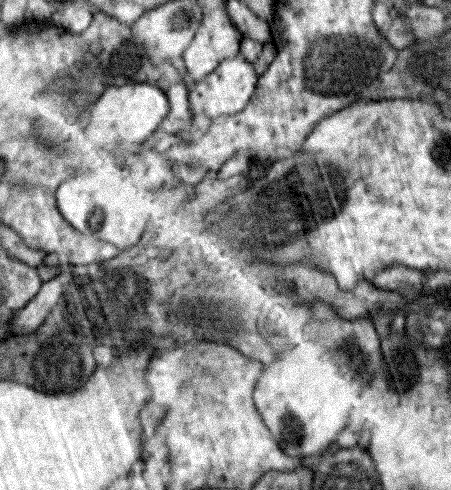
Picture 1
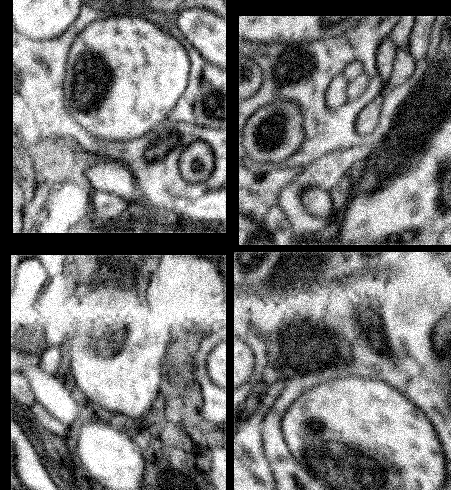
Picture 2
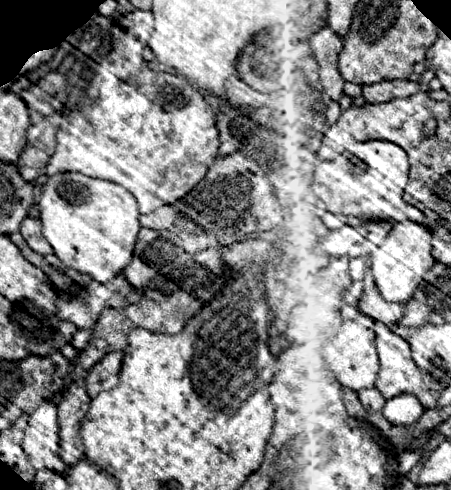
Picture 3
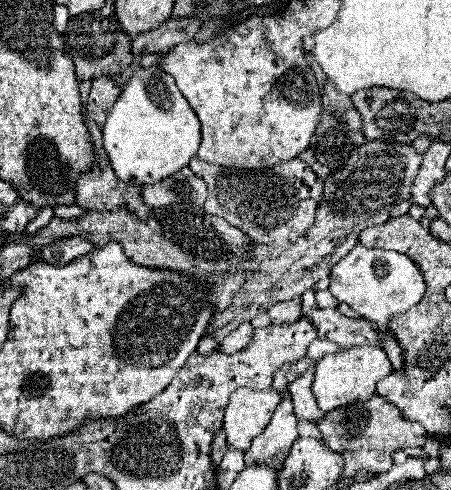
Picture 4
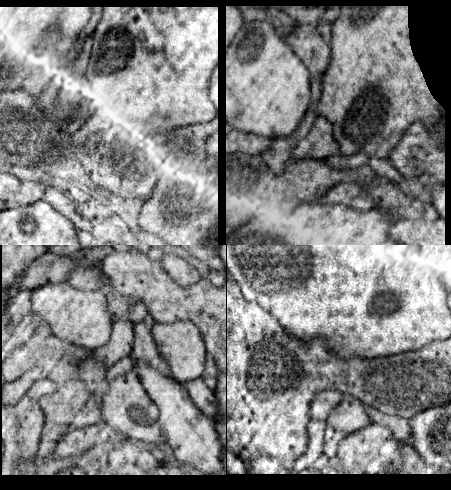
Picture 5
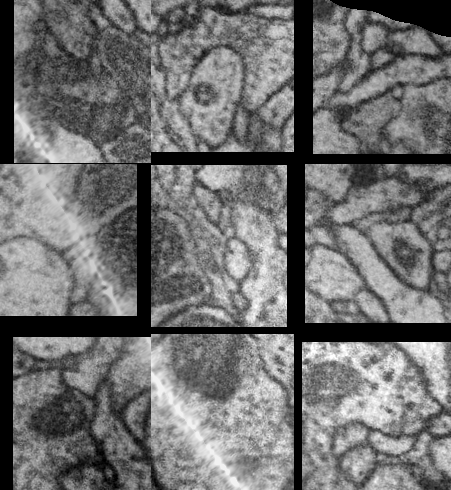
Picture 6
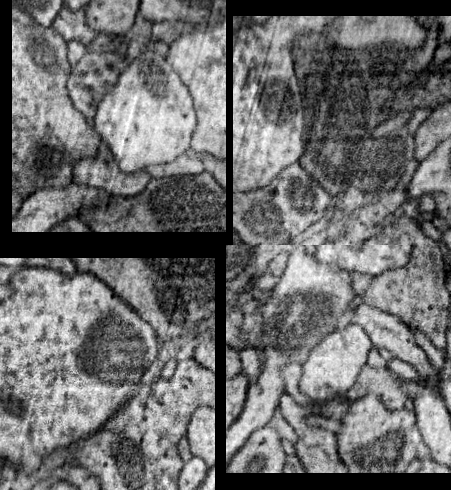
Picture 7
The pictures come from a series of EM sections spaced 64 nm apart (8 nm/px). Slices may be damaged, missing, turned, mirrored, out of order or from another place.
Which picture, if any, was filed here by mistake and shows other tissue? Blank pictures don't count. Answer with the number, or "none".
2

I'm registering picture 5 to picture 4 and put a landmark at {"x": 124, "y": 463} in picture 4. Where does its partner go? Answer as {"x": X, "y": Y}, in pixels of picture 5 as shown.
{"x": 305, "y": 381}

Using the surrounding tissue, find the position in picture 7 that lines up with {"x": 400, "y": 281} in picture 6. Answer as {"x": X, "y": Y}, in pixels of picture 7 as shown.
{"x": 232, "y": 466}

